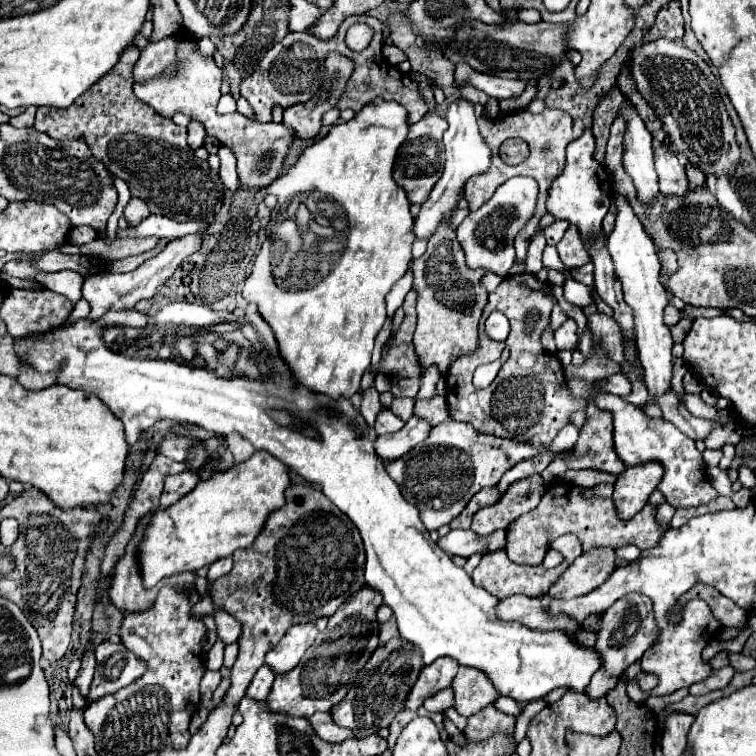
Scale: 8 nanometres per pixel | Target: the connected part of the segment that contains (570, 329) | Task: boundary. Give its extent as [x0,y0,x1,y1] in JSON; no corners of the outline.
[555,319,577,351]

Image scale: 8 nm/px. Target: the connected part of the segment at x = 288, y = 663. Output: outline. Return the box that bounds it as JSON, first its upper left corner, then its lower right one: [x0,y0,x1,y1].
[265,623,317,675]

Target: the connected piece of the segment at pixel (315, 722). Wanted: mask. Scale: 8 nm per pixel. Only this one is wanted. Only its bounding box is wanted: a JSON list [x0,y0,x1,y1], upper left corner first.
[309,713,353,743]

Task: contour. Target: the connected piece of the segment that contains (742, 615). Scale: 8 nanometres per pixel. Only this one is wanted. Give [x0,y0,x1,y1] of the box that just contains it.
[689,585,749,629]

